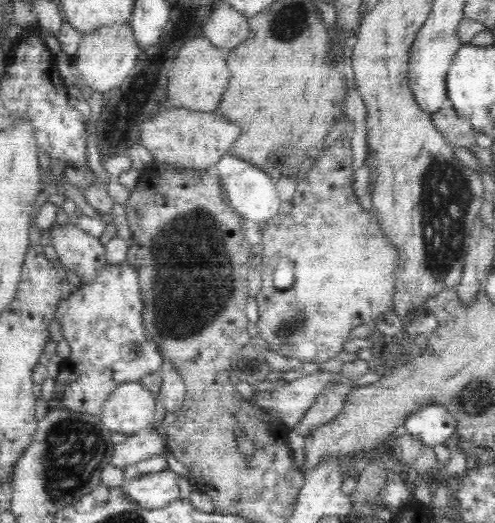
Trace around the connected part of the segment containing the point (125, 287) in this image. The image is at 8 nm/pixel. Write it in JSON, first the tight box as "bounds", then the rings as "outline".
{"bounds":[49,262,163,416],"outline":[[[126,262],[112,265],[104,265],[103,271],[99,274],[99,277],[94,281],[90,282],[88,279],[80,286],[80,289],[73,293],[68,299],[63,300],[56,311],[56,318],[59,319],[62,332],[64,334],[65,340],[70,344],[70,356],[63,362],[60,366],[62,371],[59,371],[57,378],[55,379],[55,394],[53,395],[52,401],[50,402],[49,410],[52,409],[68,409],[69,411],[78,411],[82,413],[88,413],[94,416],[99,416],[103,406],[106,404],[108,396],[124,382],[140,382],[143,377],[154,373],[161,368],[163,364],[162,355],[160,355],[159,348],[157,344],[148,340],[147,335],[145,334],[144,322],[142,322],[143,312],[144,312],[144,301],[141,295],[139,283],[139,276],[136,272],[136,269],[133,269],[131,265],[128,265]]]}

